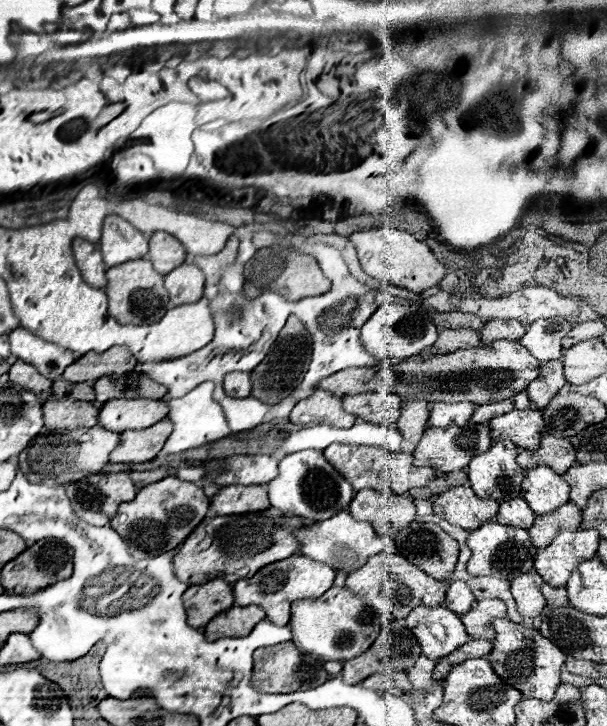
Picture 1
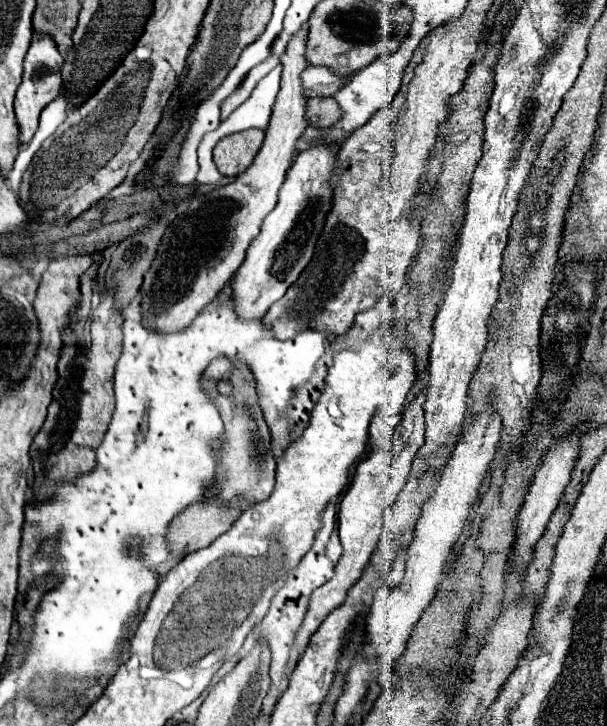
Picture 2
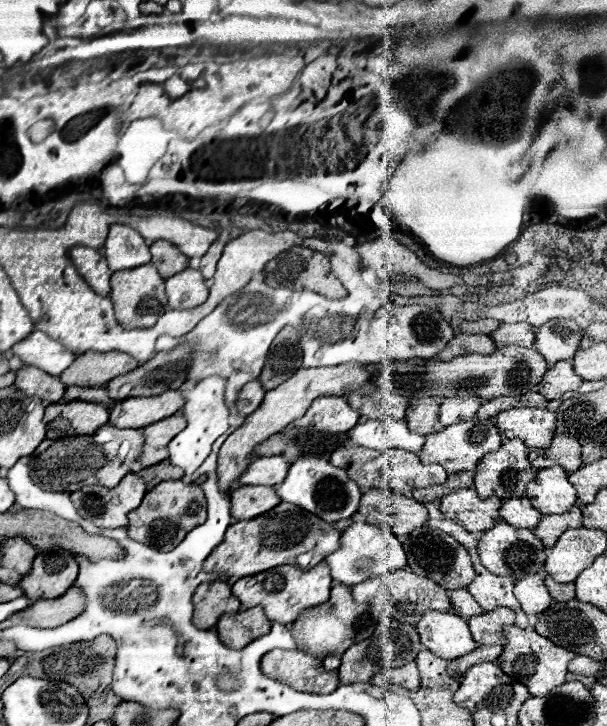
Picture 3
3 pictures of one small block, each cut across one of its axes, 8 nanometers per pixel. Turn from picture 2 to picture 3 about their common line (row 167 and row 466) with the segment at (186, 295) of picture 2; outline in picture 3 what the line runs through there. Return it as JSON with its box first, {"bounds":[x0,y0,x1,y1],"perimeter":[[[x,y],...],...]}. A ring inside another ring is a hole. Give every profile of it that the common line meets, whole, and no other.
{"bounds":[238,458,288,486],"perimeter":[[[254,458],[248,470],[238,480],[240,486],[276,486],[284,482],[288,474],[288,462],[284,458]]]}

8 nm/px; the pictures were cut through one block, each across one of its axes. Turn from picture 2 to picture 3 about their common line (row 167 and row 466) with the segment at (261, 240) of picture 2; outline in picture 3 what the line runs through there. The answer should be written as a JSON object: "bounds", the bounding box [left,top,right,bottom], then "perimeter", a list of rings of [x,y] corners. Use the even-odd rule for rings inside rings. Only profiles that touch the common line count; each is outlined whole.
{"bounds":[276,456,362,522],"perimeter":[[[310,456],[310,458],[298,458],[290,466],[288,476],[276,488],[276,494],[280,496],[282,502],[292,502],[292,504],[316,514],[318,518],[322,518],[326,522],[338,522],[338,520],[346,520],[358,512],[362,490],[356,486],[356,482],[352,482],[348,478],[346,470],[332,466],[324,458]]]}

